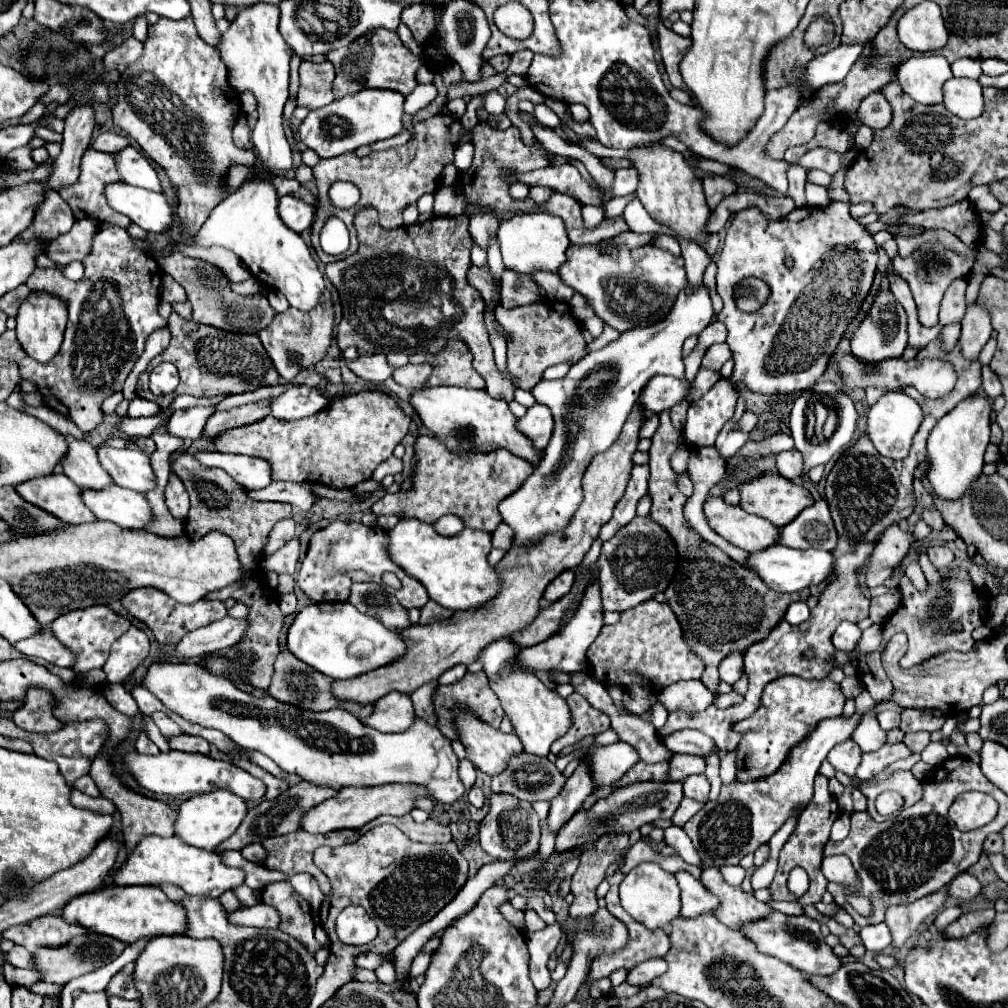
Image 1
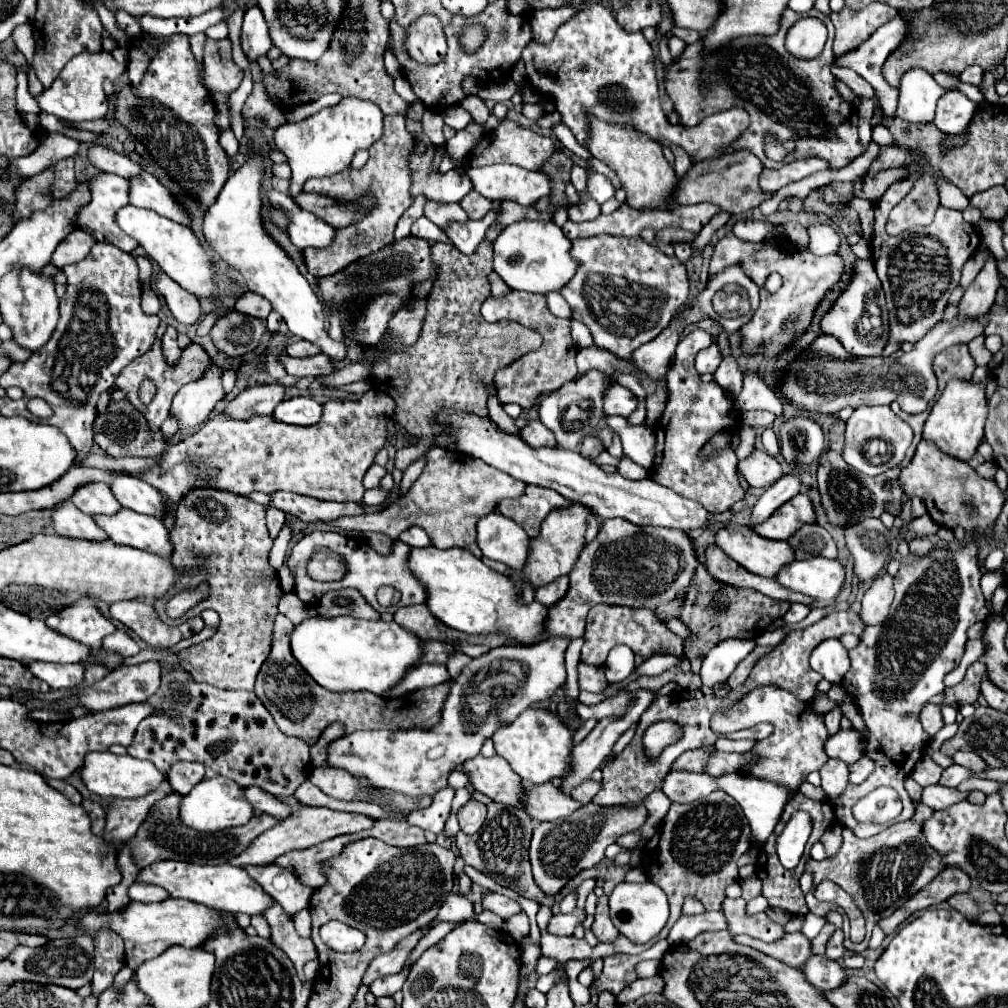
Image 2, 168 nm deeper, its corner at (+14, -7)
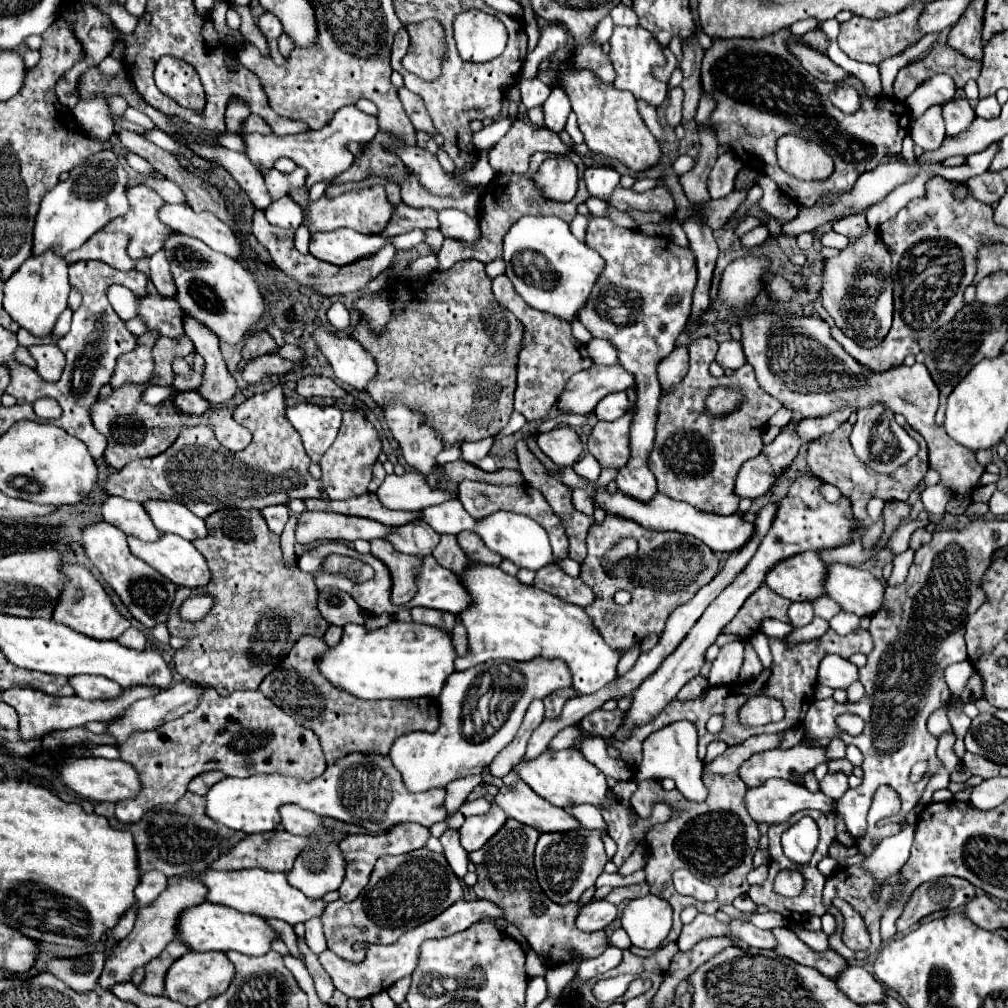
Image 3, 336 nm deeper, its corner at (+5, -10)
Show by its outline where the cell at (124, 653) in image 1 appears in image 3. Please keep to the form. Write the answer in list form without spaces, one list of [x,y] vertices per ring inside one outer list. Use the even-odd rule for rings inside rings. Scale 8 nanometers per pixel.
[[[129,628],[127,632],[123,632],[119,638],[117,638],[119,644],[127,646],[127,648],[133,648],[133,650],[143,650],[145,648],[145,634],[137,628]]]

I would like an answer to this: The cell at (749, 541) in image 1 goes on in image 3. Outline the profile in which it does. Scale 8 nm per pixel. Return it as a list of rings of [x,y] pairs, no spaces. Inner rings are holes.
[[[803,552],[799,556],[793,556],[791,560],[783,560],[783,564],[777,564],[767,574],[767,586],[771,586],[779,596],[791,600],[791,602],[813,602],[827,594],[825,590],[825,576],[827,576],[827,564],[819,558],[815,552]]]

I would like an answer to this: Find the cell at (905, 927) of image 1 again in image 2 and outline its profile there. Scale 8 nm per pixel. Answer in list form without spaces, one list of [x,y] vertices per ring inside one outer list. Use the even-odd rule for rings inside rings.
[[[946,867],[934,881],[930,881],[930,885],[926,885],[926,889],[922,889],[922,893],[916,893],[914,897],[910,897],[910,901],[906,901],[902,909],[896,909],[894,915],[880,919],[878,925],[886,935],[890,935],[912,913],[926,909],[930,905],[940,905],[946,901],[946,897],[952,897],[954,893],[966,893],[968,889],[970,889],[968,873],[958,867]]]

